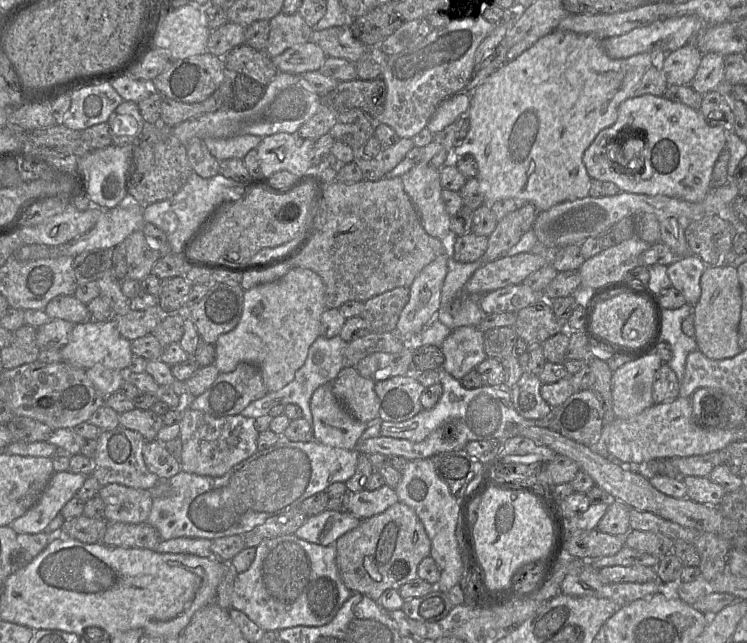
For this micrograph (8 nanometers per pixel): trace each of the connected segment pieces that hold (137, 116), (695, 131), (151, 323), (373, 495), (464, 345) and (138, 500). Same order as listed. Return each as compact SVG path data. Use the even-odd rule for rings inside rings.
M123 101L111 113L107 123L113 145L135 145L145 126L138 105L133 101Z
M645 94L631 96L620 104L616 122L598 133L584 152L583 163L591 179L613 182L620 192L663 195L695 203L703 201L711 190L714 165L726 143L727 131L721 126L709 125L699 110L665 96ZM622 133L613 146L629 136L639 136L644 143L644 168L638 174L615 169L607 157L608 144Z
M158 306L145 310L131 309L125 315L114 315L119 333L130 341L153 333L162 317Z
M385 484L377 490L351 493L348 512L360 520L365 520L383 513L398 501L395 489Z
M473 326L453 330L440 349L445 357L442 369L459 381L487 358L484 332Z
M109 484L98 493L104 503L105 520L139 524L147 521L152 509L152 493L120 484Z

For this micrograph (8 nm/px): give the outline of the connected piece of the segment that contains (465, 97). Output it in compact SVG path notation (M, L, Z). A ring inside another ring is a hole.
M466 91L456 93L443 100L427 124L432 134L441 132L445 127L465 116L470 106L470 94Z

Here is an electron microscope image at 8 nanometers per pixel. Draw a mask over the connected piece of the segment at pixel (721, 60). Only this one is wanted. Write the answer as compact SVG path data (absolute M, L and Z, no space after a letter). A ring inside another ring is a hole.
M715 52L704 53L690 86L704 95L724 84L725 56Z

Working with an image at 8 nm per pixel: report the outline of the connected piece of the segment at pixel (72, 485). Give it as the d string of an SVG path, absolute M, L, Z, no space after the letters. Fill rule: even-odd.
M55 472L37 503L9 526L17 533L45 532L63 506L76 496L86 478L87 475L84 474Z

